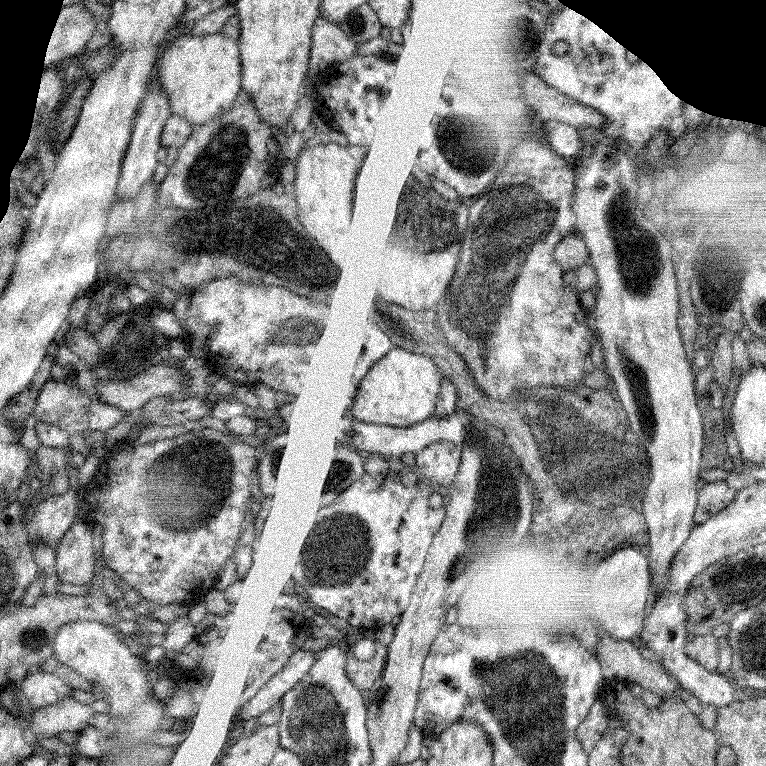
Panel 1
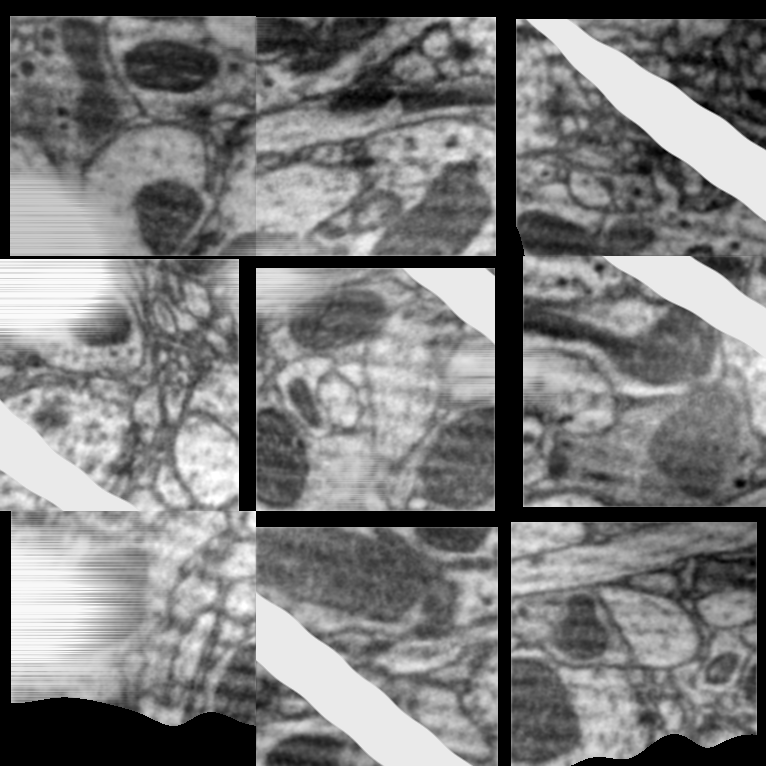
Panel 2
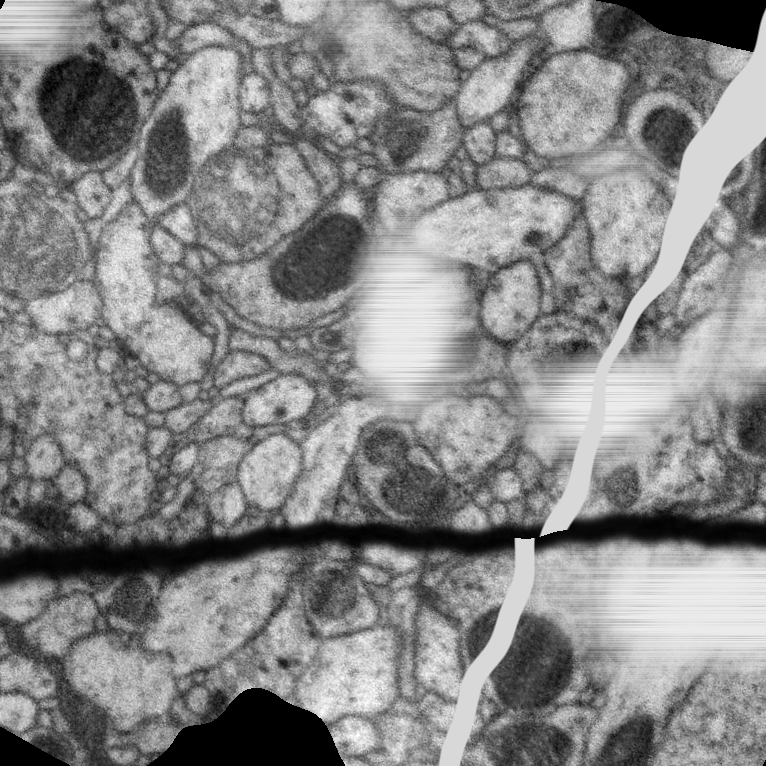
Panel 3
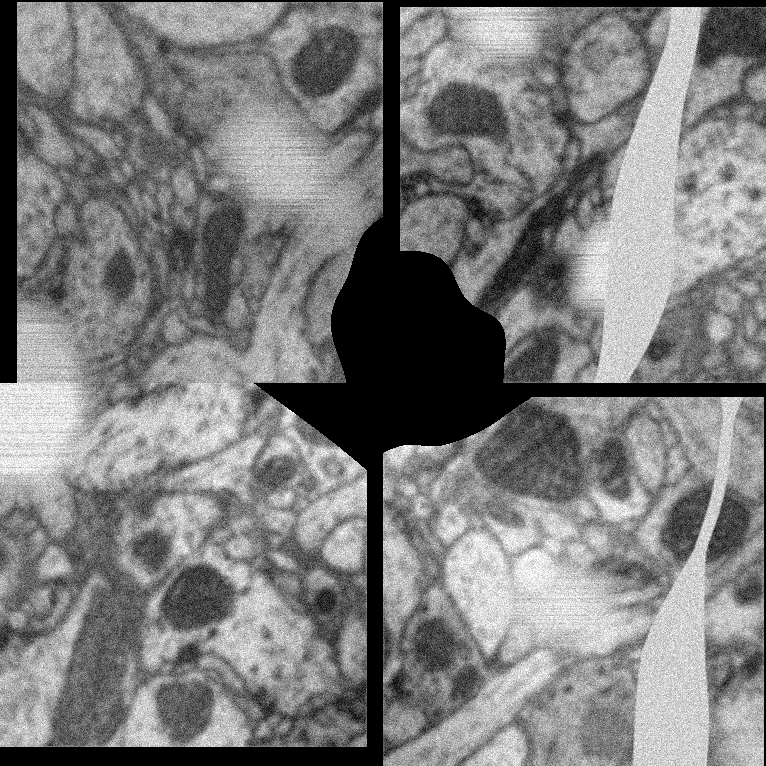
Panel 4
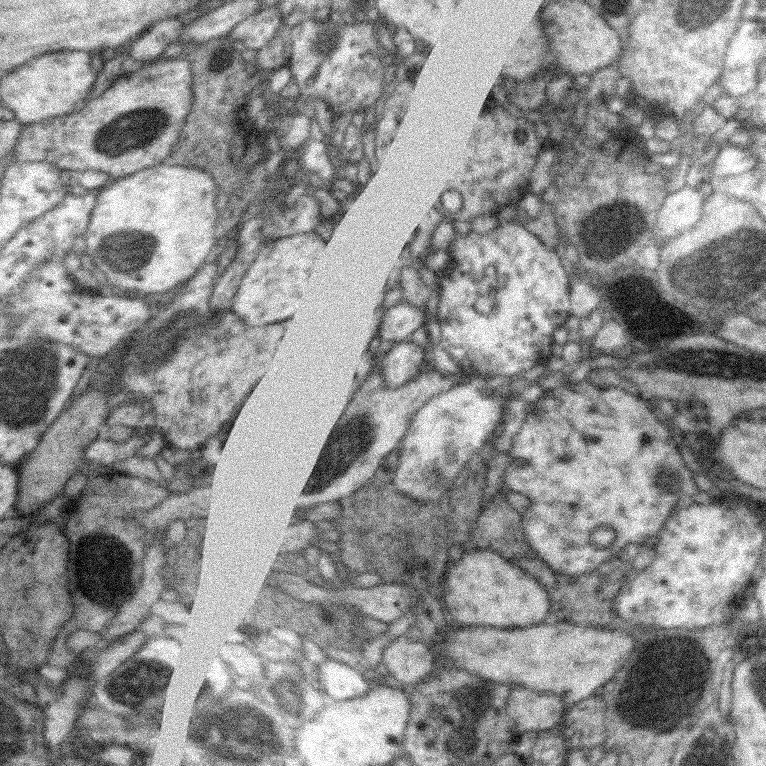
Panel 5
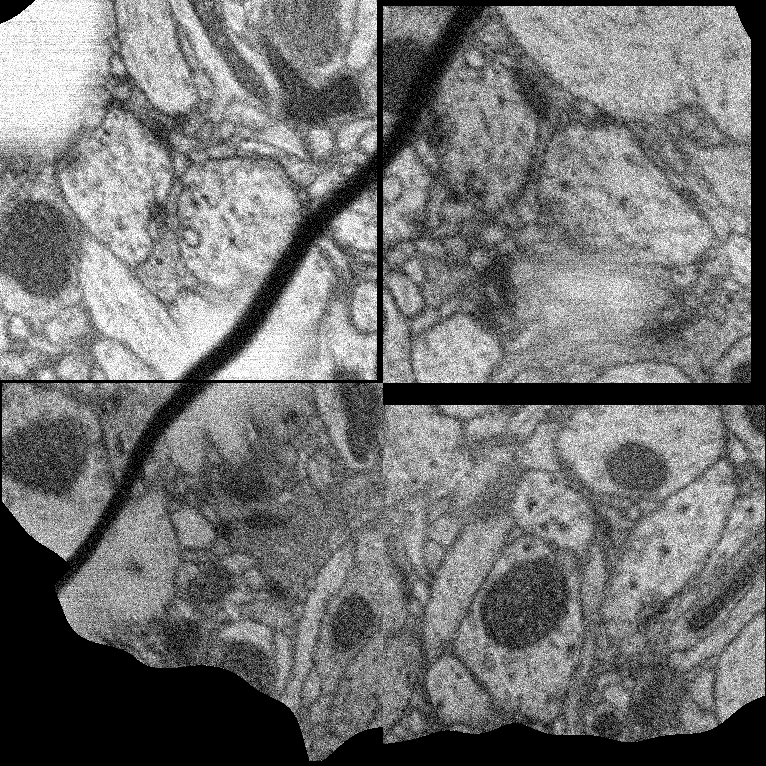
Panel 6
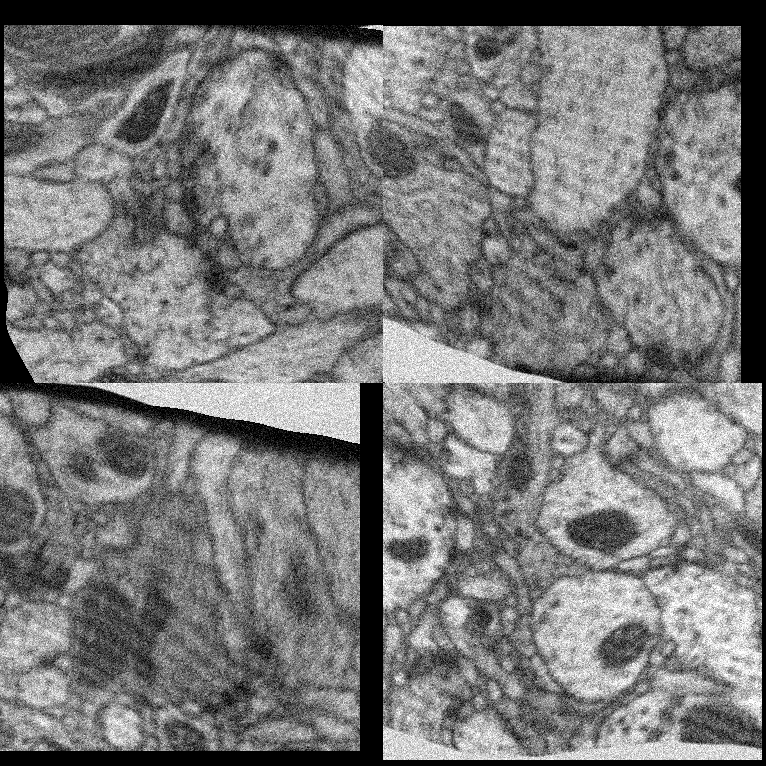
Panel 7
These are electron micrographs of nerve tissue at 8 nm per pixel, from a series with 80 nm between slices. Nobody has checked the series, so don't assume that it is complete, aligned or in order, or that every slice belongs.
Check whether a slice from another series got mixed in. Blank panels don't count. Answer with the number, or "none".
3

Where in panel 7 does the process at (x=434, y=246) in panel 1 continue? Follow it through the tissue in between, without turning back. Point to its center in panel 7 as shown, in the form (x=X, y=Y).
(x=599, y=633)

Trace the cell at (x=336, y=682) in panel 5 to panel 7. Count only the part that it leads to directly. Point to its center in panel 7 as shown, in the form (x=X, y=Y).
(x=121, y=727)

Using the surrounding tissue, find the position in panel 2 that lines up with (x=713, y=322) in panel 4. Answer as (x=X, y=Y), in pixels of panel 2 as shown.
(x=690, y=175)

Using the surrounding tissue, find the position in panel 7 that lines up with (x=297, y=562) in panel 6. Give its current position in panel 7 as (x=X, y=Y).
(x=200, y=647)

